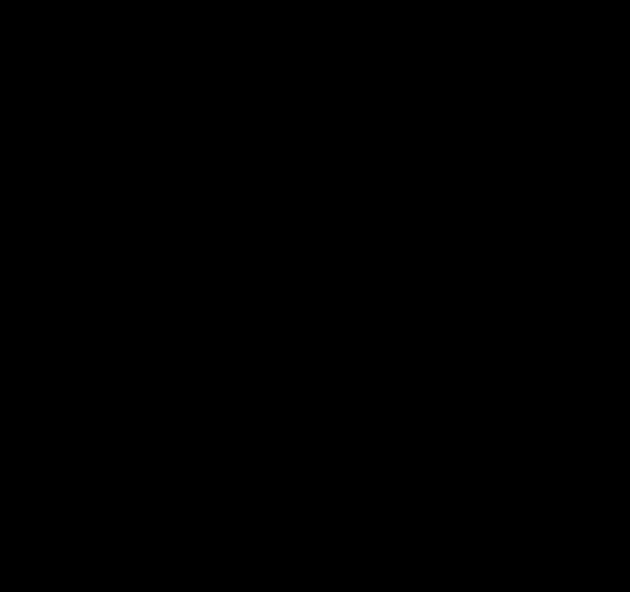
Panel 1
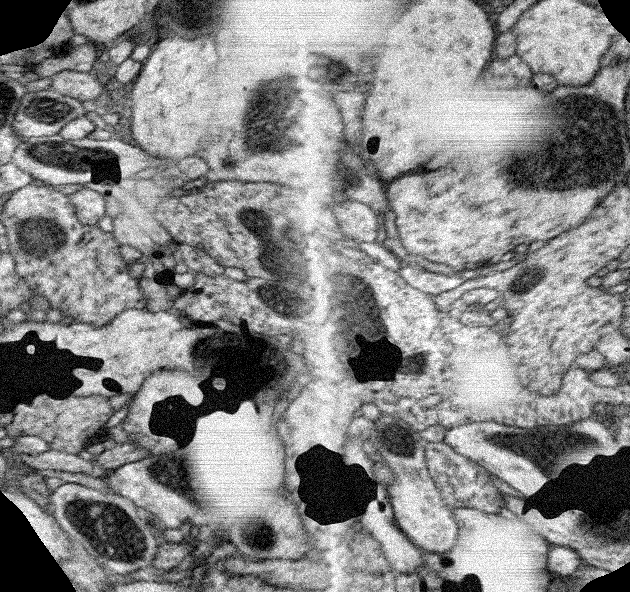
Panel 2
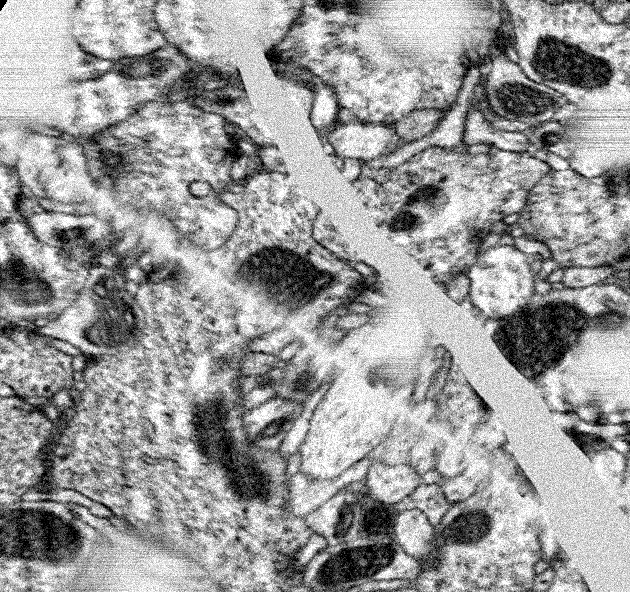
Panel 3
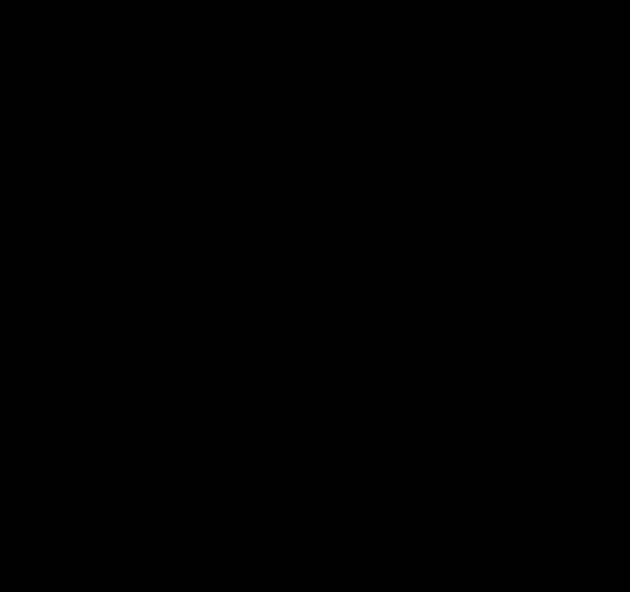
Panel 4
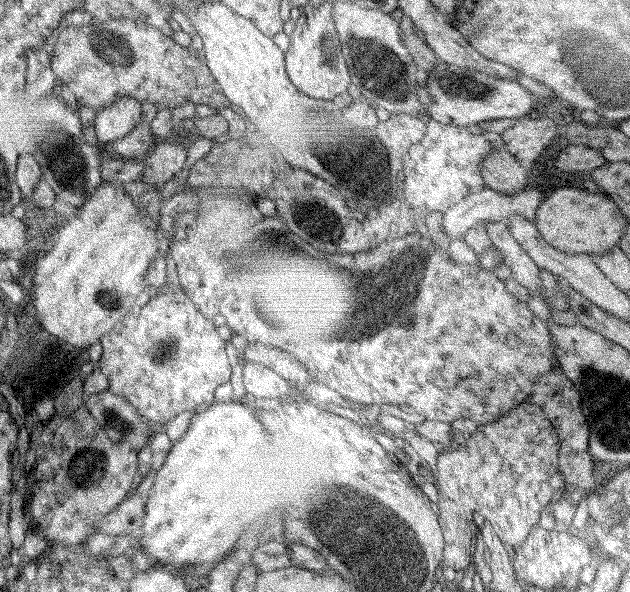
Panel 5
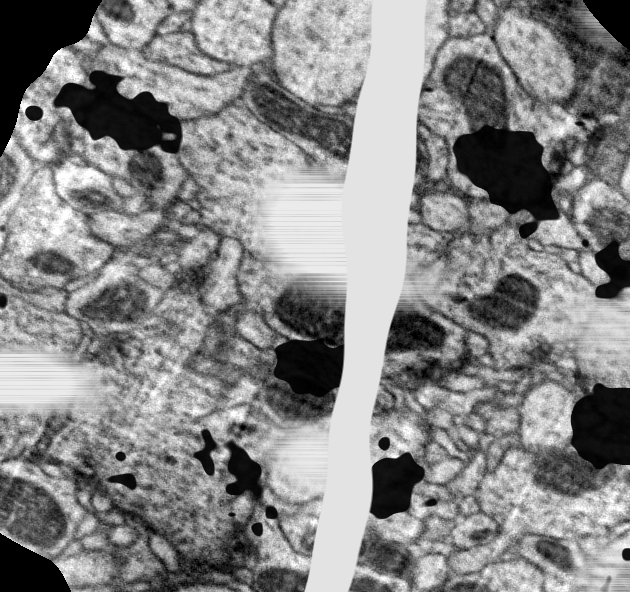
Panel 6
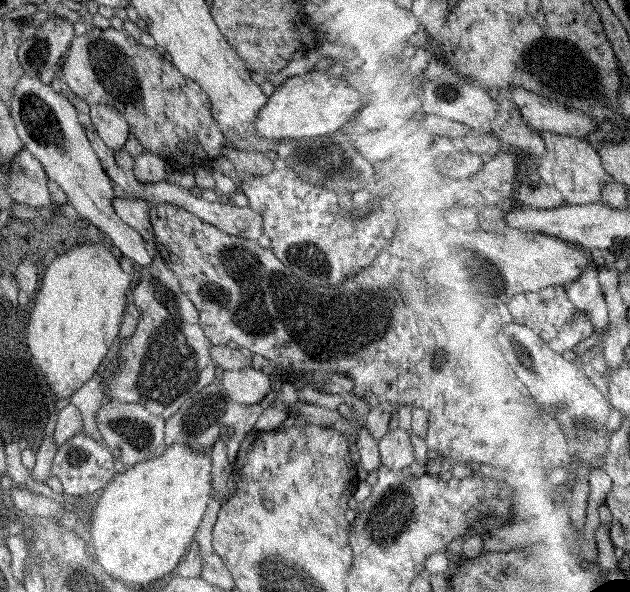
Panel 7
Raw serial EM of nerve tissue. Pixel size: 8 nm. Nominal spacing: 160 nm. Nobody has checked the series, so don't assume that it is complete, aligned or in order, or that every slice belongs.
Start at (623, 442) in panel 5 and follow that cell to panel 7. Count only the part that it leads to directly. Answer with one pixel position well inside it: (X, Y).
(553, 380)

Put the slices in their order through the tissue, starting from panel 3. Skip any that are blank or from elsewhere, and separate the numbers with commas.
3, 6, 7, 2, 5

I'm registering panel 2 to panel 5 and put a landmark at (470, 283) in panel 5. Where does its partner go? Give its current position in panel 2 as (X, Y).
(406, 411)

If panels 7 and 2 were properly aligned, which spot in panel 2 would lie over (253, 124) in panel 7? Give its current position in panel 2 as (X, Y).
(145, 344)

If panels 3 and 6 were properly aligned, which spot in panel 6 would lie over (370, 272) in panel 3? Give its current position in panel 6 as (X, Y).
(467, 333)

